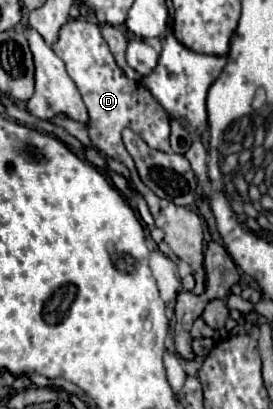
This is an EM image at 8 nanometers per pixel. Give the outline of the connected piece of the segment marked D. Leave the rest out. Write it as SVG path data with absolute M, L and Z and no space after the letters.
M76 18L72 22L68 22L62 30L60 30L60 40L56 42L56 46L52 46L52 50L56 52L56 56L60 56L66 64L66 70L70 74L70 78L76 82L82 100L88 108L90 114L90 124L88 124L88 134L90 140L94 142L94 146L98 146L98 150L106 152L108 156L120 160L122 164L128 166L132 180L138 188L138 192L146 198L150 212L158 212L160 210L160 198L156 198L156 194L152 194L148 188L144 188L144 184L138 178L138 172L134 168L134 162L130 160L124 144L122 144L122 136L120 132L124 128L134 130L136 134L142 136L144 142L148 142L150 148L162 150L162 152L170 152L170 124L168 124L168 114L166 110L156 102L156 98L150 94L150 90L136 82L130 80L120 66L114 62L114 56L106 44L106 40L102 38L102 32L98 28L98 24L84 20L84 18Z

